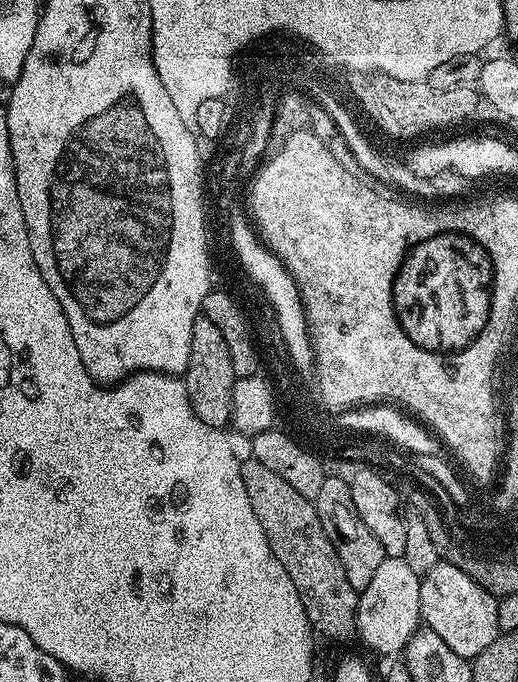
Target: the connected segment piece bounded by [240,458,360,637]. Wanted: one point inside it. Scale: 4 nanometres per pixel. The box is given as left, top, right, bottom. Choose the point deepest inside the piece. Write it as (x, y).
(293, 528)

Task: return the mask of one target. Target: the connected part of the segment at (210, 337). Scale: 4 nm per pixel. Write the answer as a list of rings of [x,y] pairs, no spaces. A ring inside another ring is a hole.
[[[202,314],[197,316],[194,322],[188,368],[182,374],[182,379],[194,414],[202,418],[206,426],[227,429],[232,419],[232,391],[238,378],[234,374],[230,346],[226,346],[226,338],[222,338],[222,330],[218,330],[218,326],[214,326],[214,322],[210,322],[210,318]]]

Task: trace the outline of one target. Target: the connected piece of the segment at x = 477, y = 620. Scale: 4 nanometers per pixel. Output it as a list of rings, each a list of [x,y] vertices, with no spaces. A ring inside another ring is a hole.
[[[443,562],[434,565],[420,581],[420,618],[442,638],[442,642],[446,642],[446,646],[450,646],[450,650],[454,650],[454,654],[465,658],[482,654],[482,650],[501,635],[497,597],[482,590],[482,586],[458,570],[458,566]]]

